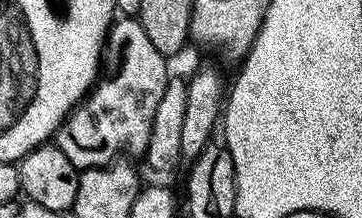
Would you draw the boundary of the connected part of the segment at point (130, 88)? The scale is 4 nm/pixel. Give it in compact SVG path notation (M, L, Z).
M121 16L109 28L106 57L107 60L109 57L112 61L120 61L120 66L89 92L64 118L64 124L54 134L54 143L62 155L66 155L66 159L70 159L70 163L74 163L74 167L81 171L100 169L125 155L138 159L145 156L155 123L155 111L170 80L169 58L158 51L154 43L150 43L139 20L131 16Z

